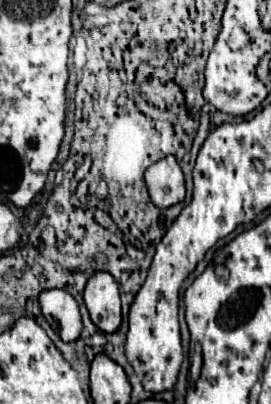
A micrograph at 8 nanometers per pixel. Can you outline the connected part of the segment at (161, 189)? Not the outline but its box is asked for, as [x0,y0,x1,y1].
[146,156,184,210]

